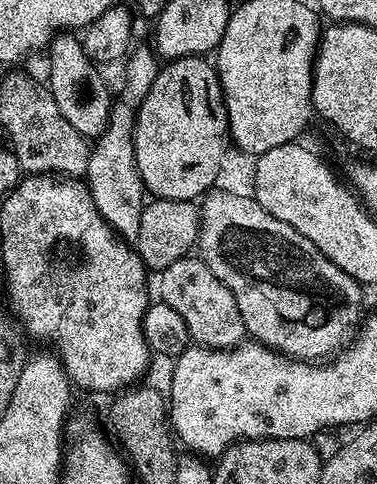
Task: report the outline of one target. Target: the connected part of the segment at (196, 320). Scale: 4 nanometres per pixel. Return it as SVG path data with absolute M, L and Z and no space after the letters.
M189 255L178 259L178 263L170 263L170 267L159 270L159 300L165 301L178 315L182 315L182 323L186 323L188 336L197 346L206 349L230 349L245 340L246 334L242 323L242 311L238 311L238 303L234 295L230 295L230 287L206 267L199 256Z

